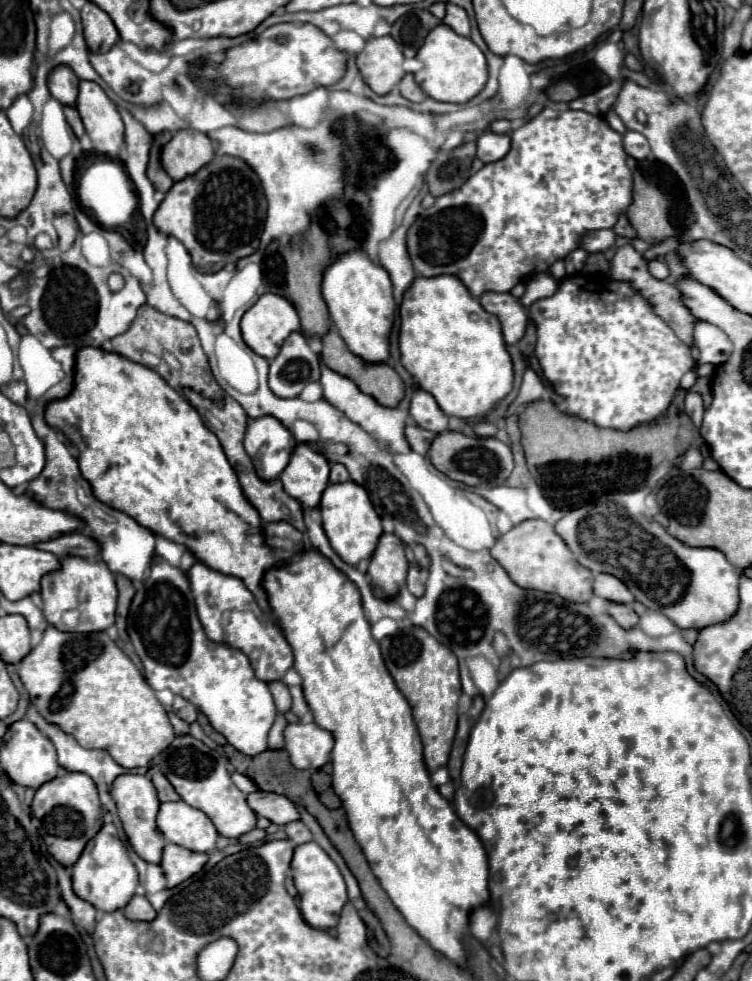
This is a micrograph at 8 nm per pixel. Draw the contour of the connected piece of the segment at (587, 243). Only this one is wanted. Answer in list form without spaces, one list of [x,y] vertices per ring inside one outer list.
[[[599,229],[599,231],[593,231],[593,233],[587,233],[581,241],[581,247],[589,253],[593,251],[607,251],[609,247],[615,245],[615,239],[617,235],[611,231],[611,229]]]

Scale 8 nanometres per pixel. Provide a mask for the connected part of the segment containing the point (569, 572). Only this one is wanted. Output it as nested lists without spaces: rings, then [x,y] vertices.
[[[559,507],[551,508],[551,516],[546,520],[542,518],[527,519],[525,523],[515,525],[511,531],[507,531],[505,535],[501,535],[497,539],[497,543],[491,547],[491,555],[497,563],[501,563],[501,567],[505,567],[505,571],[509,573],[509,577],[525,589],[537,589],[537,591],[545,591],[545,593],[557,593],[563,599],[569,599],[571,603],[587,603],[593,597],[593,573],[585,567],[581,567],[581,563],[577,563],[577,559],[573,557],[573,553],[569,551],[569,547],[565,545],[565,541],[555,533],[555,525],[557,521],[561,521],[569,511],[573,509],[559,509]]]

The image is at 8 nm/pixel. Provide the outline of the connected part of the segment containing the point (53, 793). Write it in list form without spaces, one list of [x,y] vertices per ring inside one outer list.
[[[65,773],[63,777],[43,783],[35,793],[31,811],[41,823],[41,837],[45,839],[47,851],[65,867],[71,867],[79,859],[87,841],[93,839],[103,825],[97,787],[89,775],[81,773]]]

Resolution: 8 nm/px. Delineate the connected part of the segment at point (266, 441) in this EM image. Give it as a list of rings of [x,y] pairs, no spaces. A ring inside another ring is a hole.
[[[275,417],[251,419],[245,435],[245,451],[253,459],[261,479],[277,479],[287,467],[293,447],[291,433]]]

